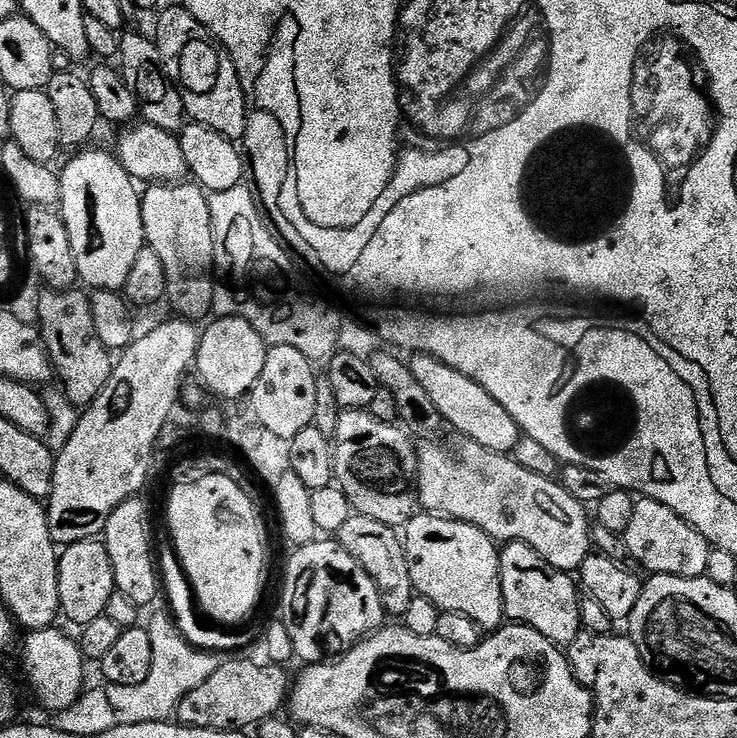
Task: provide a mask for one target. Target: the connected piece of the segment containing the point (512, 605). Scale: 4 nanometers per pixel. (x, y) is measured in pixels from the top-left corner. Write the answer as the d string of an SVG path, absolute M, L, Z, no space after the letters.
M521 540L505 543L500 548L500 581L504 599L504 615L509 621L525 624L551 644L567 646L582 630L580 627L581 593L569 573L558 570Z

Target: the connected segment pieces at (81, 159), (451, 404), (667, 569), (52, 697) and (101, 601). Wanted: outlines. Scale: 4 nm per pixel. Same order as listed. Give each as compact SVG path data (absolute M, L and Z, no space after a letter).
M111 151L83 152L76 154L81 156L74 157L65 166L64 172L59 173L58 211L70 234L77 277L83 283L85 280L89 289L120 292L126 278L130 278L138 250L146 246L140 205L142 196L137 181Z
M423 354L413 355L407 365L414 378L418 378L418 386L422 386L430 402L434 402L434 410L438 410L447 427L449 424L454 431L461 432L464 440L478 442L478 446L491 452L510 454L515 450L522 435L518 422L514 422L514 418L510 418L510 414L506 414L506 410L502 410L478 382L474 382L474 378L466 378L466 374L446 366L446 362Z
M640 498L636 500L634 515L630 518L630 526L622 533L626 546L630 550L633 561L645 568L645 573L653 576L677 576L678 578L698 578L706 570L706 558L710 545L694 526L686 523L681 516L674 514L670 506L662 506L662 502Z
M59 627L38 628L27 633L24 640L24 672L28 675L28 684L32 687L32 692L36 695L36 700L44 708L49 708L49 713L55 714L66 710L66 706L74 706L78 702L80 693L85 691L84 667L86 661L84 652L75 639L72 640L64 632L59 632Z
M103 539L83 540L67 545L59 553L58 594L63 619L68 619L75 626L94 622L94 618L104 615L106 602L116 593L114 566L106 550Z

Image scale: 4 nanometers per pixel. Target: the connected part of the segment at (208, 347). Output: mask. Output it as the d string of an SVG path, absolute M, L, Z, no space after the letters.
M216 316L213 324L206 327L200 334L200 345L196 351L196 362L194 365L195 375L200 375L204 382L203 387L209 393L211 391L216 396L222 396L225 401L234 400L240 397L247 397L251 393L254 382L258 382L258 374L262 374L262 366L266 366L266 354L269 345L265 344L264 339L246 322L246 318L241 316Z

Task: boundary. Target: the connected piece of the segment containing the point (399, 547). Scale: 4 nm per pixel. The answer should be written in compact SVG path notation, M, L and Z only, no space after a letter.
M354 514L346 518L342 530L338 534L341 546L374 578L374 586L378 586L378 594L382 598L382 606L389 617L403 618L406 609L414 595L412 579L410 578L410 566L406 562L404 553L404 541L397 529L391 528L386 522L378 522L378 518L366 518Z

